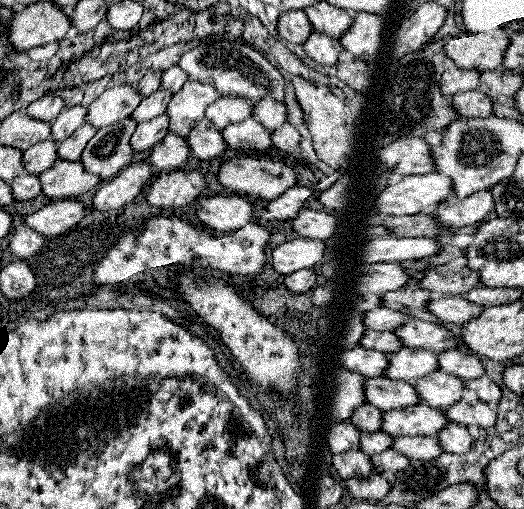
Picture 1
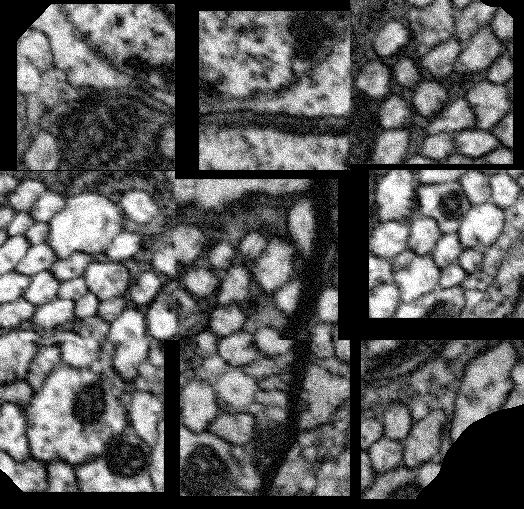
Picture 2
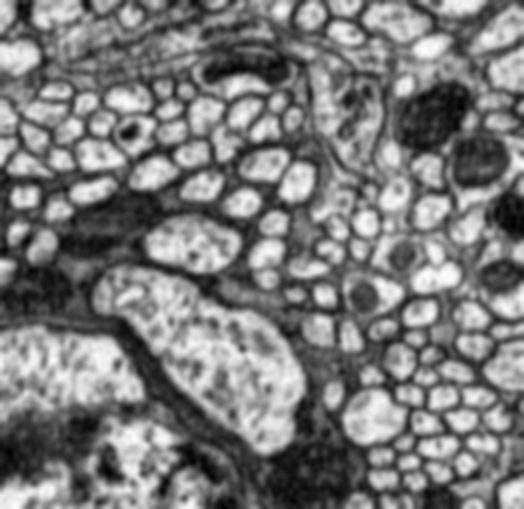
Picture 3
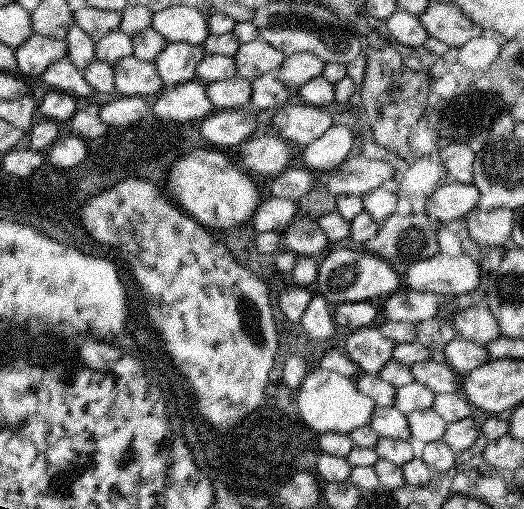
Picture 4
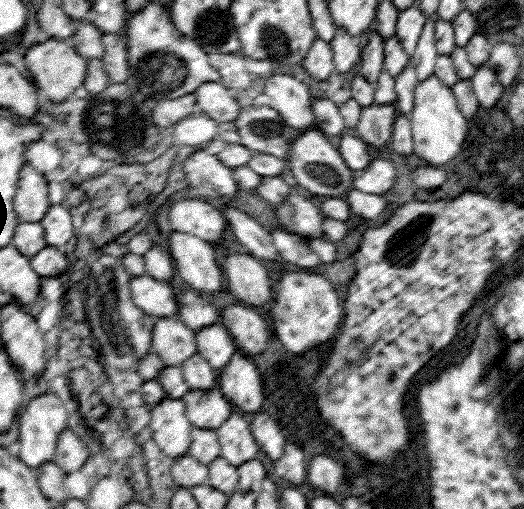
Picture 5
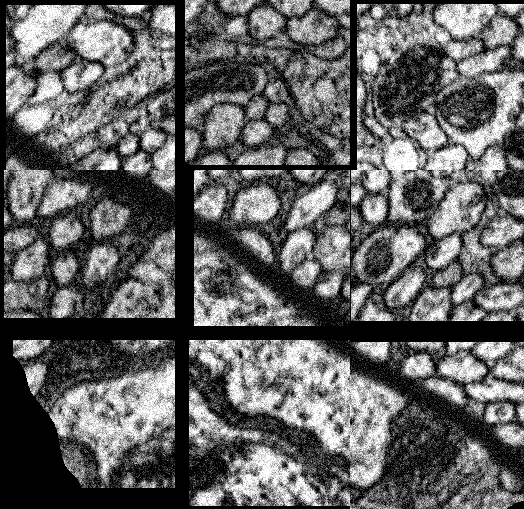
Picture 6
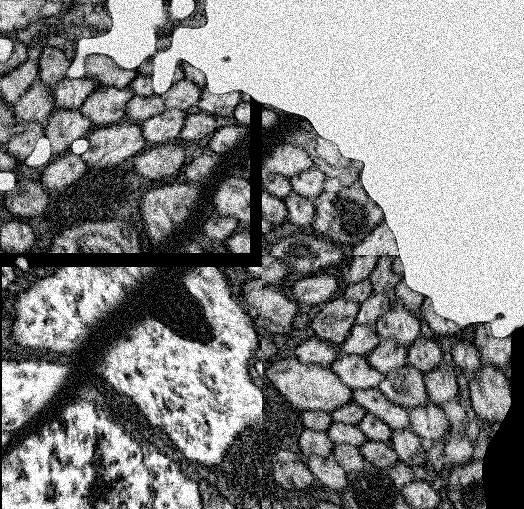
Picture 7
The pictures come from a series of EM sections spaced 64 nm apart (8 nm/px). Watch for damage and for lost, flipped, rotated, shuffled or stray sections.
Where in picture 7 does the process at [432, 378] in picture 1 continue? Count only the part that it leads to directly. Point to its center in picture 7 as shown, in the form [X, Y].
[406, 388]

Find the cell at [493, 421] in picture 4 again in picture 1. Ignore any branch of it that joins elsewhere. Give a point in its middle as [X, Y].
[518, 378]

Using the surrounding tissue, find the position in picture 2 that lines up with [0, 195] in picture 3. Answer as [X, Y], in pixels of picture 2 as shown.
[444, 83]

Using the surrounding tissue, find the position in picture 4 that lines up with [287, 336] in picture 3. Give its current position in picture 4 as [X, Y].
[264, 306]

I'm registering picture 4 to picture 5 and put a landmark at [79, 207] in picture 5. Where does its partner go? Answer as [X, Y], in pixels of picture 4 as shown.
[418, 60]

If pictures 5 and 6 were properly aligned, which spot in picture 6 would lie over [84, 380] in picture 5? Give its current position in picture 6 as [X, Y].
[138, 82]

